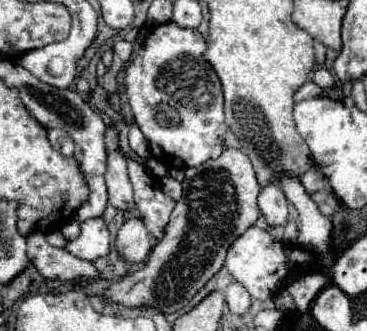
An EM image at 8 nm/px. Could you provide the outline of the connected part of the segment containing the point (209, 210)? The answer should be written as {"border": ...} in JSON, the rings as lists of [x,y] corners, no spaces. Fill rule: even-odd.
{"border":[[[225,148],[215,160],[187,168],[183,198],[171,212],[165,236],[151,250],[143,268],[105,288],[105,298],[123,306],[155,306],[163,314],[185,308],[197,290],[223,266],[227,246],[259,218],[259,184],[253,166],[237,148]]]}

